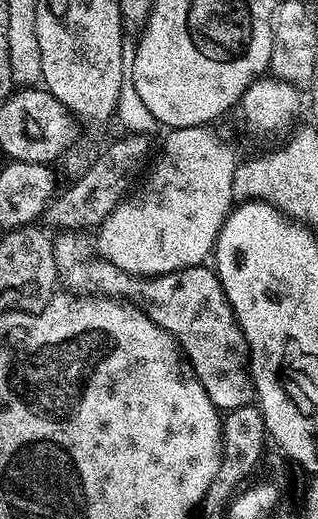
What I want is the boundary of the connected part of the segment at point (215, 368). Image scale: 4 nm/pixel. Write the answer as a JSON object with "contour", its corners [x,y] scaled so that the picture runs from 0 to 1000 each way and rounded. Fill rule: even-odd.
{"contour":[[[336,503],[308,507],[204,509],[201,530],[236,545],[236,555],[283,565],[381,572],[450,599],[497,630],[544,645],[579,684],[610,705],[607,721],[654,757],[689,794],[736,792],[770,784],[802,767],[799,734],[789,730],[786,688],[770,642],[761,638],[733,592],[682,528],[648,511],[582,514],[569,522],[443,536],[381,522]]]}

